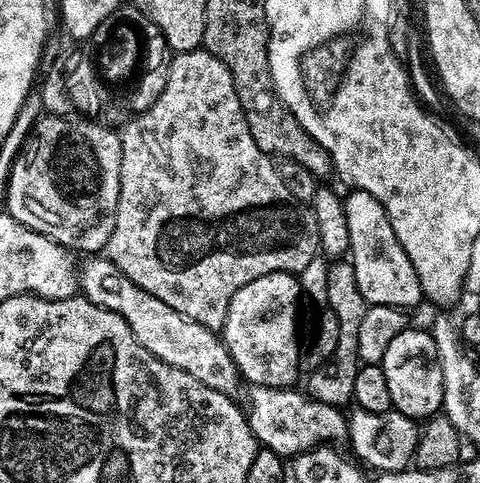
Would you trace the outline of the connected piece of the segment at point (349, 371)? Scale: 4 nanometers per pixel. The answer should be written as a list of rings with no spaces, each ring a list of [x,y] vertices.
[[[336,259],[327,266],[326,299],[327,308],[334,311],[338,319],[338,343],[334,347],[332,356],[322,362],[318,368],[307,374],[308,386],[306,392],[315,401],[327,405],[344,407],[349,404],[354,395],[354,375],[358,375],[361,359],[358,353],[358,325],[360,324],[366,302],[362,299],[362,291],[358,291],[358,279],[354,279],[354,267],[351,260]]]

